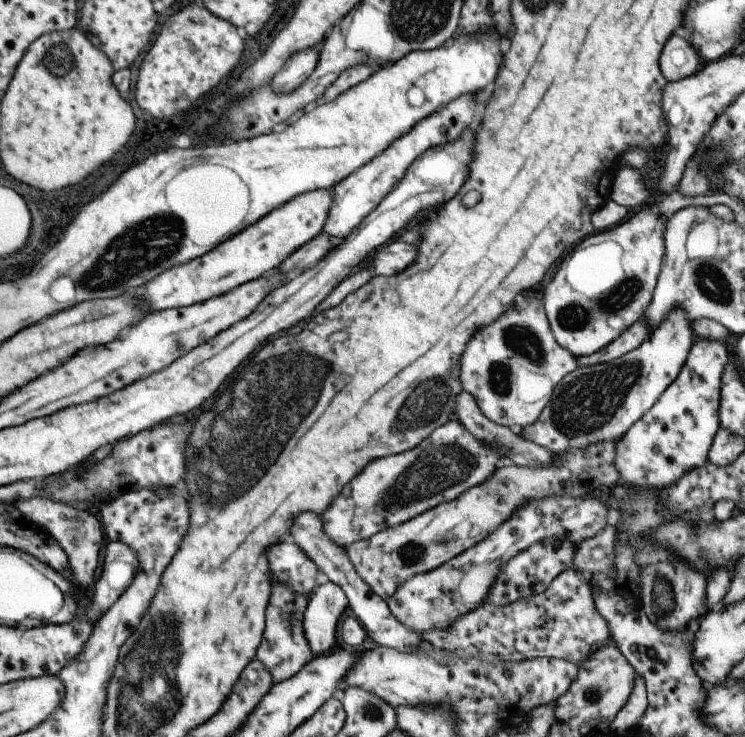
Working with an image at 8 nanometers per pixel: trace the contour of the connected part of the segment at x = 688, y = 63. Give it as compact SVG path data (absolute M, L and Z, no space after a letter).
M669 38L659 54L659 70L669 82L691 76L699 68L699 55L683 38Z

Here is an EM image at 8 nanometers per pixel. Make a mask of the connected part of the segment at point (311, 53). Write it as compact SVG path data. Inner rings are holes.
M318 48L300 50L292 54L270 80L271 90L275 94L290 93L301 86L302 82L313 72L317 64Z

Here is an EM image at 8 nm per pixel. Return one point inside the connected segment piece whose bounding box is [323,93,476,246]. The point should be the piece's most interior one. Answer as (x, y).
(353, 198)

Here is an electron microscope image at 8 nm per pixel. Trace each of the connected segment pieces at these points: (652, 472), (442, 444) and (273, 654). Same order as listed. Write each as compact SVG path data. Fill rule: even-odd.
M694 338L685 362L675 380L661 393L661 396L636 420L616 444L614 465L620 476L619 482L635 489L641 487L666 487L675 482L684 472L701 466L708 460L708 448L715 432L720 427L718 404L720 378L729 360L727 348L720 341Z
M450 417L439 425L427 438L417 446L394 455L369 462L361 474L351 478L349 484L343 486L333 504L323 512L323 530L335 545L347 548L355 541L369 538L372 534L386 528L401 524L442 502L457 498L468 488L487 480L495 468L505 463L506 459L493 447L477 440L458 420Z
M276 582L271 588L268 602L264 614L264 629L256 648L255 659L265 667L265 670L268 670L274 685L296 675L313 655L303 636L301 622L307 598L294 595L286 585Z

